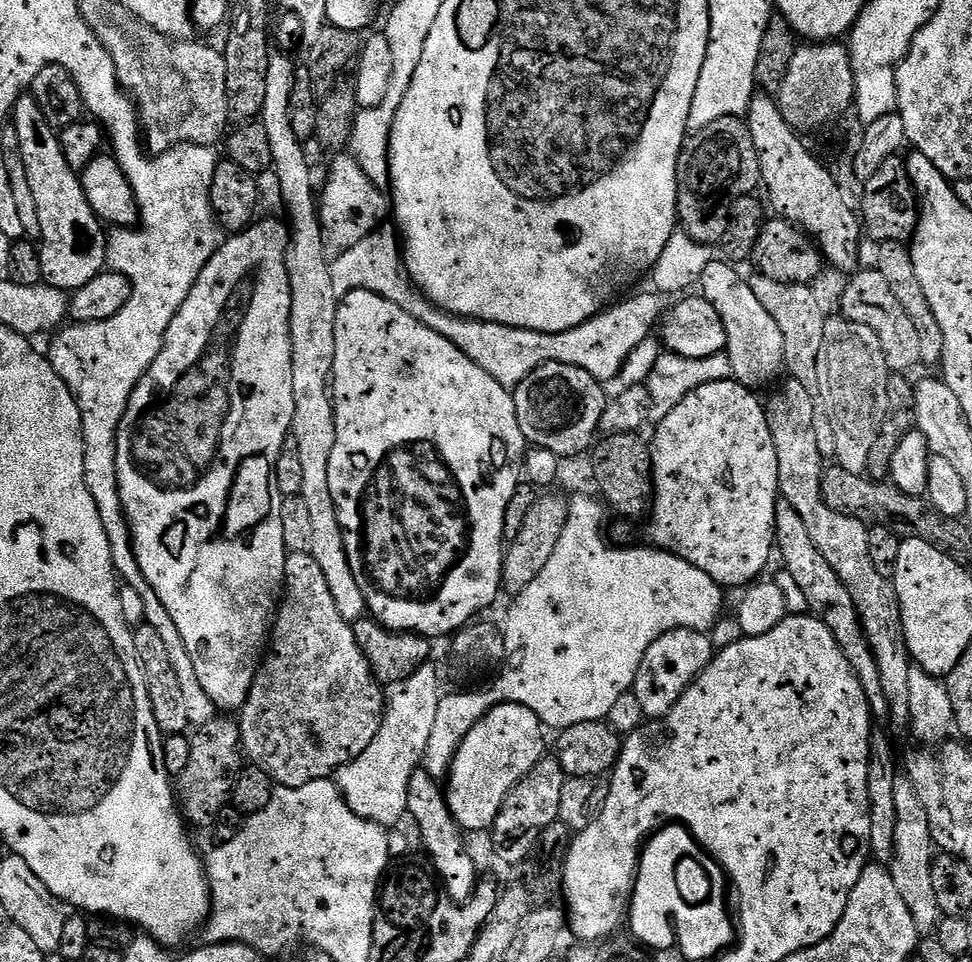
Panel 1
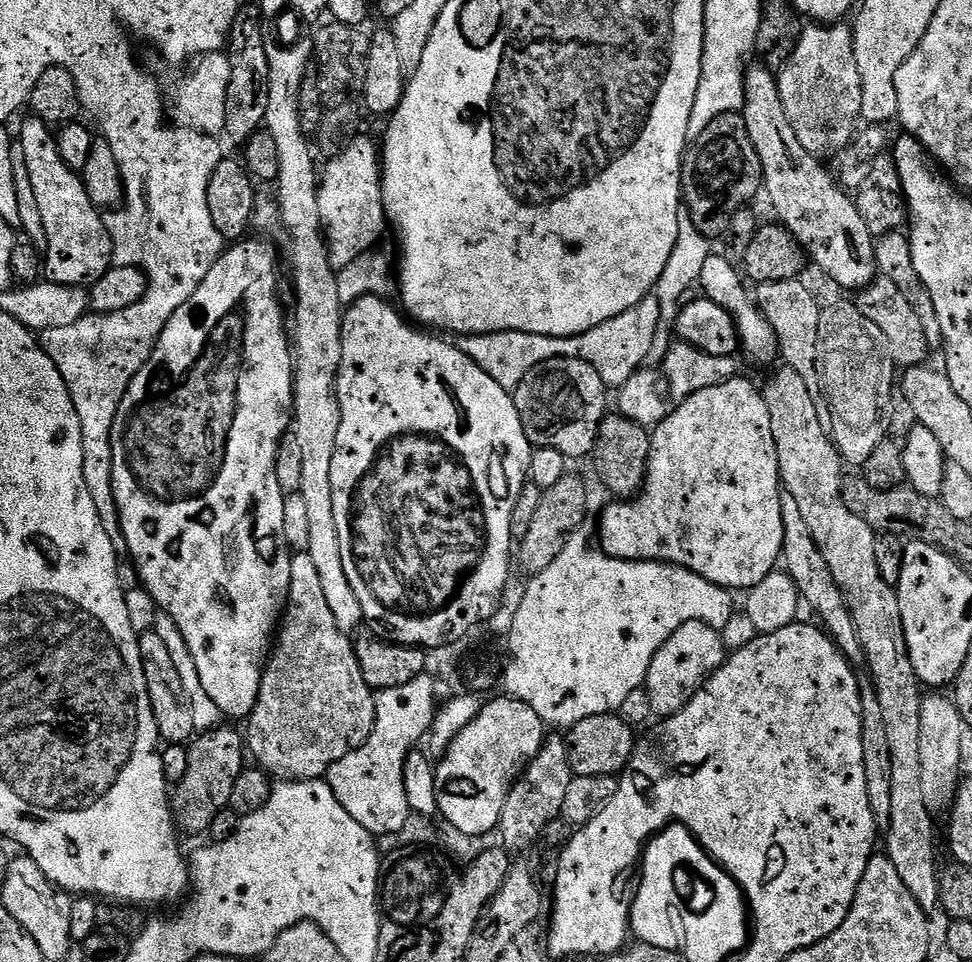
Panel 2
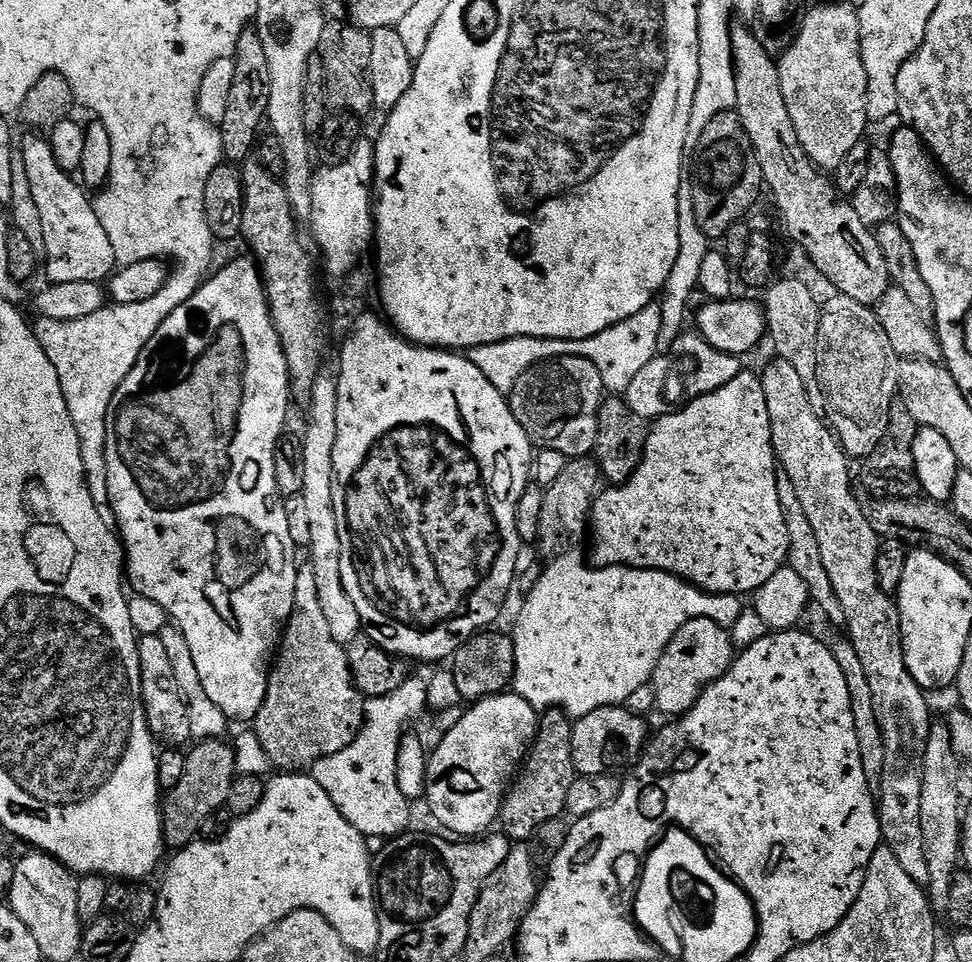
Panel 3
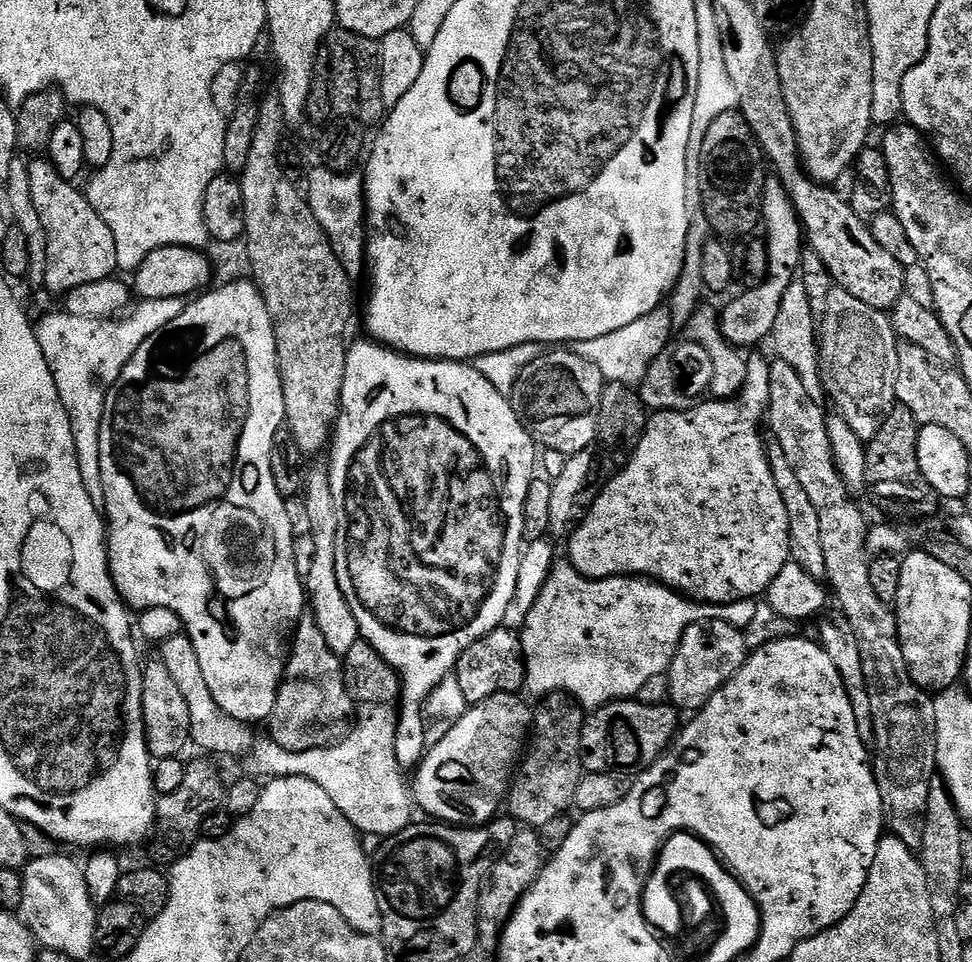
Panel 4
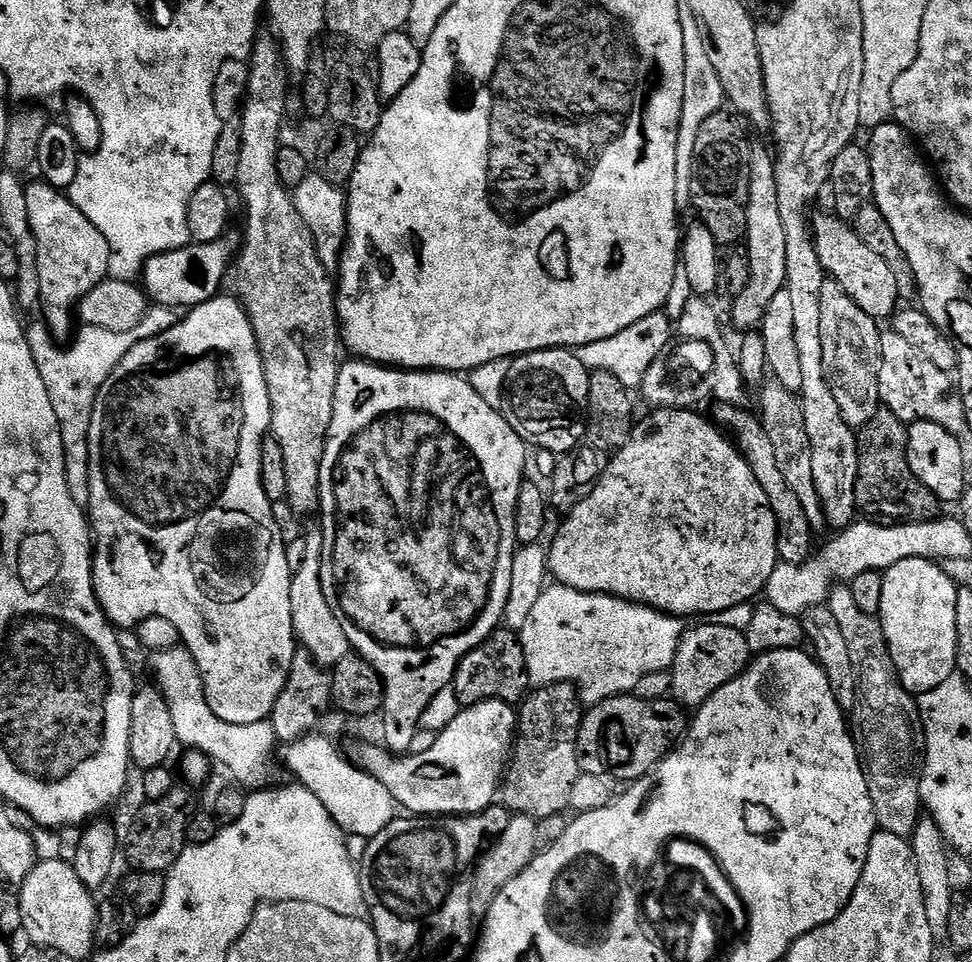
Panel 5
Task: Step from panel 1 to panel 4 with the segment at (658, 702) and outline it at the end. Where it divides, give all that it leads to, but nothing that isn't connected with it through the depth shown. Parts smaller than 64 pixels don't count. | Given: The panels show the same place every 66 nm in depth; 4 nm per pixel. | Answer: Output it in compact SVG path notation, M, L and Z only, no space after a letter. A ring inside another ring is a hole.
M700 620L688 627L666 673L668 695L677 709L688 711L688 714L699 712L704 703L748 661L750 647L744 635L741 629L721 620Z

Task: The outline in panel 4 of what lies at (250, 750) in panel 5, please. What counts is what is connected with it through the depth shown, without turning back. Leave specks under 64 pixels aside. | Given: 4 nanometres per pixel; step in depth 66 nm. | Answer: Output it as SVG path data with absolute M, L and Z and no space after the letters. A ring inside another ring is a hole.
M187 634L174 636L161 643L158 650L158 659L166 662L175 685L182 692L186 706L190 712L190 726L192 727L191 743L205 748L208 752L217 752L220 756L243 757L252 746L254 739L253 729L240 720L230 718L214 702L214 694L210 694L210 686L206 686L206 674L202 674L202 662L198 662L198 654L192 645L192 639Z

